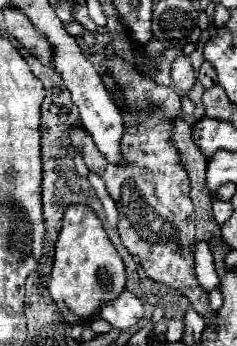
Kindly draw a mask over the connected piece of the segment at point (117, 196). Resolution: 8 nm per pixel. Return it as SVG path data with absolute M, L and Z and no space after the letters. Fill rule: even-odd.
M120 57L108 59L108 71L114 75L116 83L124 91L126 105L130 109L128 113L124 113L126 133L122 137L122 155L128 157L128 161L132 165L128 165L126 169L118 169L116 165L110 165L106 161L106 157L102 157L102 153L98 153L98 149L94 149L94 141L84 129L72 129L72 141L74 141L76 149L82 153L88 169L96 171L106 181L106 189L108 189L110 197L116 201L116 207L120 213L118 235L120 235L124 247L140 259L148 277L178 289L184 297L190 299L190 303L194 305L194 311L204 319L206 327L216 327L218 319L216 319L216 311L210 307L208 291L204 291L198 285L196 273L194 273L194 243L196 243L196 239L194 239L194 207L190 201L190 185L186 181L186 171L178 163L178 153L174 153L174 145L170 145L170 141L166 141L166 133L170 133L170 123L166 121L166 117L178 117L180 115L180 97L170 87L156 85L150 77L142 77L136 67L132 67L130 63L126 63ZM150 101L158 101L158 105L162 105L164 109L160 109L160 111L150 109Z

